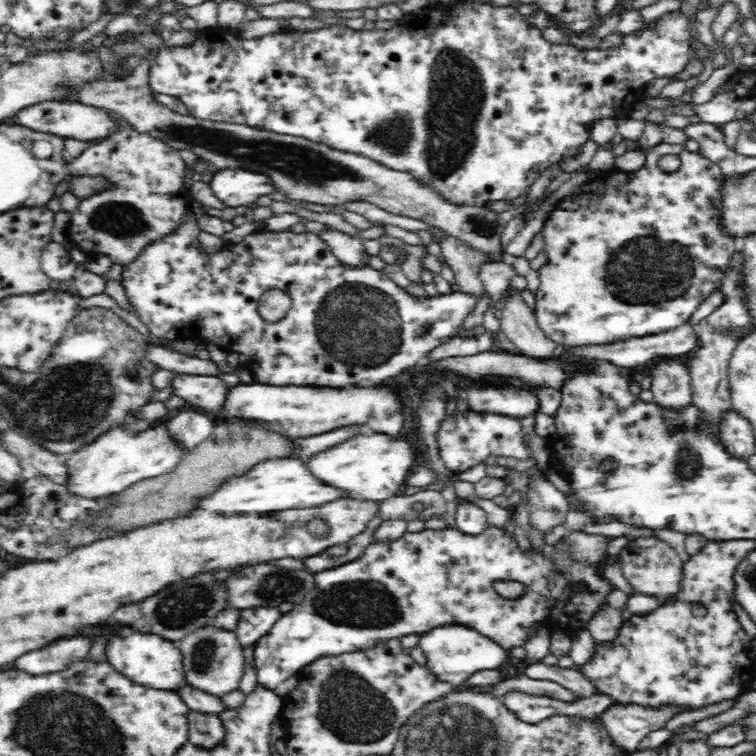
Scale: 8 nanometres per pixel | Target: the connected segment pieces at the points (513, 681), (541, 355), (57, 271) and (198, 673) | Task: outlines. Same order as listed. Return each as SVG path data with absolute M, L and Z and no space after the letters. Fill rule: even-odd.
M522 675L518 678L508 678L508 680L502 680L498 684L494 684L490 688L490 694L494 698L500 698L504 694L510 692L522 692L528 695L548 696L557 698L557 700L572 701L576 700L578 696L574 695L570 690L562 688L562 686L544 680L532 680L528 676Z
M511 291L502 309L501 328L514 344L517 354L536 360L552 360L560 347L539 330L533 310L526 305L520 291Z
M48 241L41 248L40 267L46 276L59 282L71 281L79 269L70 258L70 251L60 242Z
M211 625L199 628L177 642L186 683L198 691L214 697L222 697L238 689L245 671L245 652L233 632Z

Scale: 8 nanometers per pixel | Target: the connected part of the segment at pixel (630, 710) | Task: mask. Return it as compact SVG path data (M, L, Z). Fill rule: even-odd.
M610 704L598 719L608 729L614 744L628 753L650 732L662 729L670 719L677 716L674 707L652 709L636 704Z

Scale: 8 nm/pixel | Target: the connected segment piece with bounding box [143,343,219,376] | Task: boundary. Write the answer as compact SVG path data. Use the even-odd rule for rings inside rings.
M150 343L144 346L143 355L158 369L167 370L176 375L202 374L202 376L214 376L216 370L219 370L218 365L210 359L203 360L168 347L154 346Z

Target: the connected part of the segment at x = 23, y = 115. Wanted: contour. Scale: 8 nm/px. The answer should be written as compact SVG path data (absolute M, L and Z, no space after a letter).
M68 99L43 100L18 109L10 116L10 120L14 122L14 125L20 125L36 132L55 134L64 139L91 141L98 137L105 137L117 127L117 124L107 114L108 111L102 108L86 106Z

